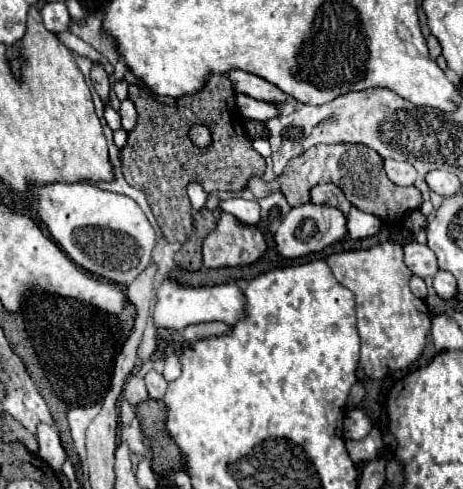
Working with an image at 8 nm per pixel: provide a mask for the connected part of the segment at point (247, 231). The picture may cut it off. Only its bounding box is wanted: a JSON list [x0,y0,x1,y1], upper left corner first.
[204,213,266,267]

